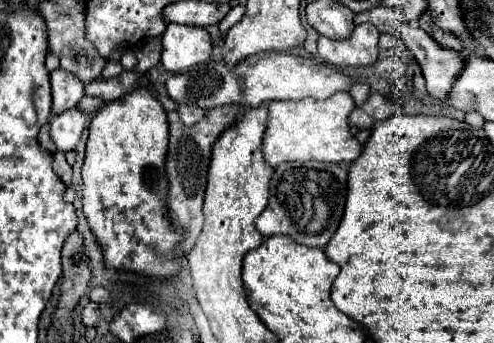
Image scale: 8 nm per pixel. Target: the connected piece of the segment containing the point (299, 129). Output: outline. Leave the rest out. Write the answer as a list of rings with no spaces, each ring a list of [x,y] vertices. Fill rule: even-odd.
[[[337,92],[327,100],[273,100],[267,104],[269,120],[263,136],[263,158],[277,168],[281,162],[333,162],[351,164],[361,154],[361,144],[349,130],[349,114],[355,108],[349,92]]]

